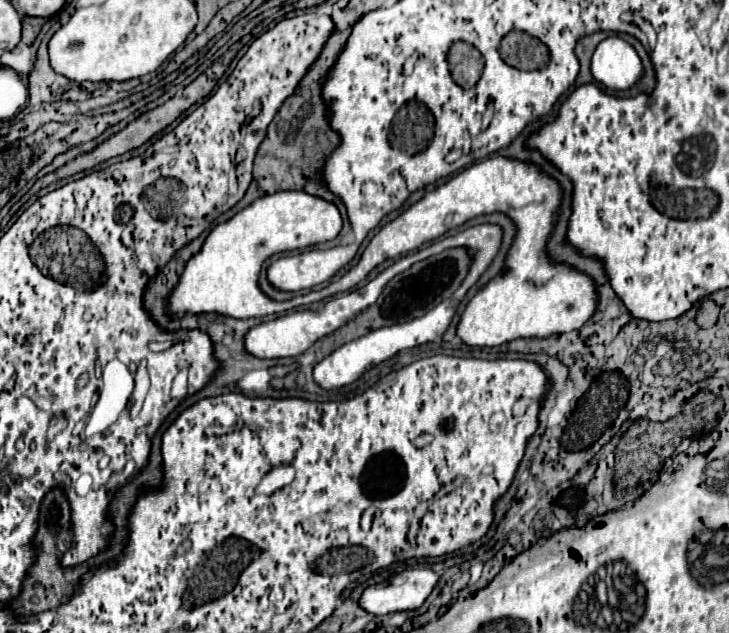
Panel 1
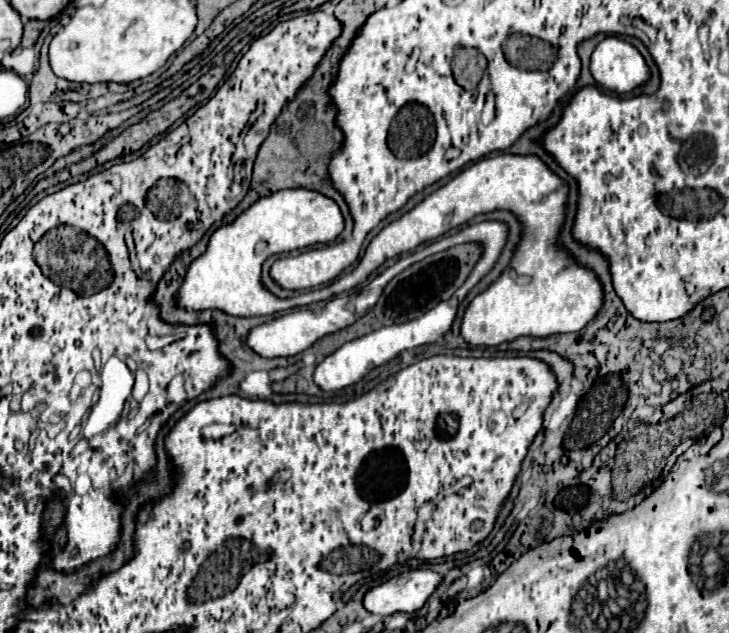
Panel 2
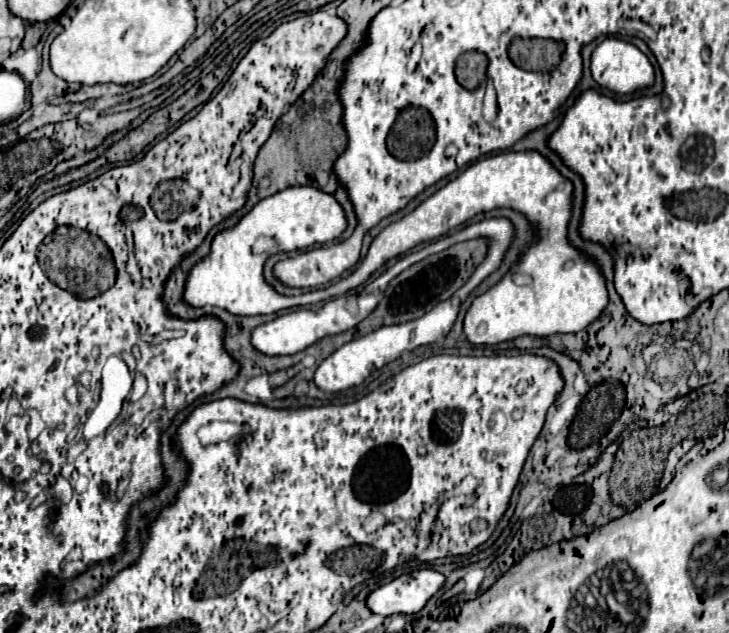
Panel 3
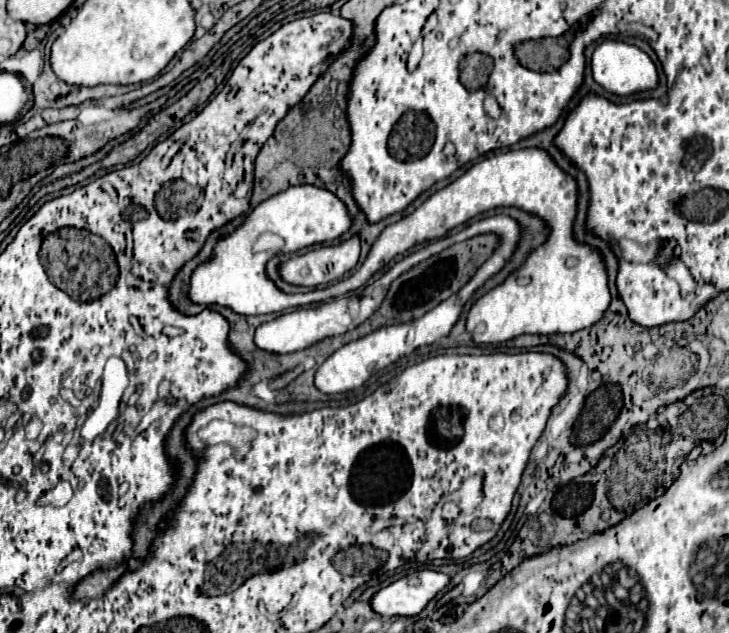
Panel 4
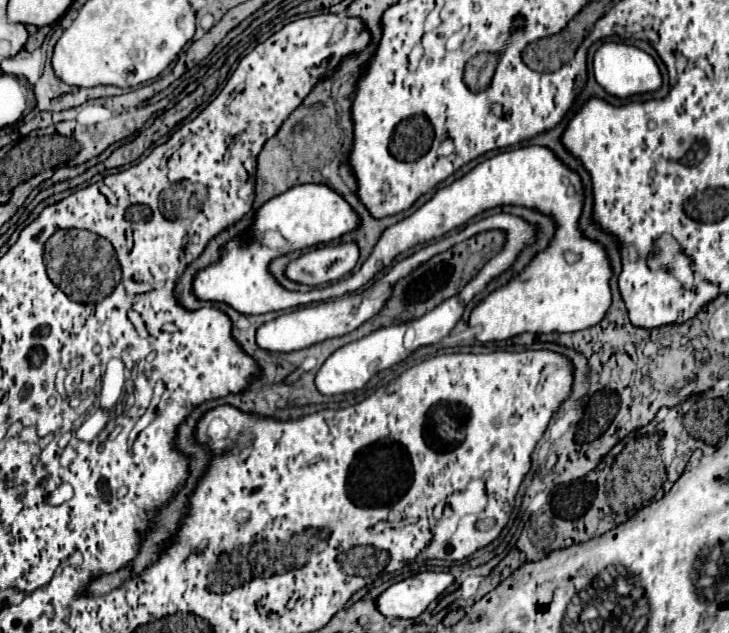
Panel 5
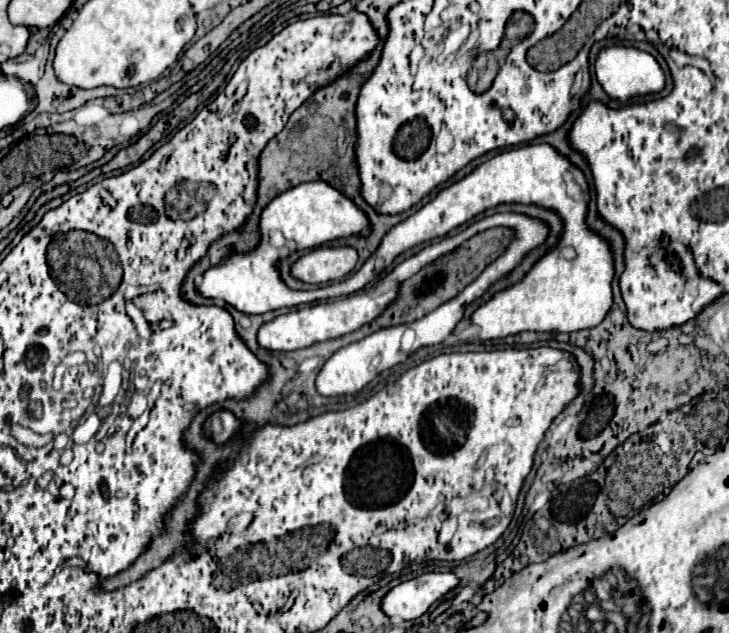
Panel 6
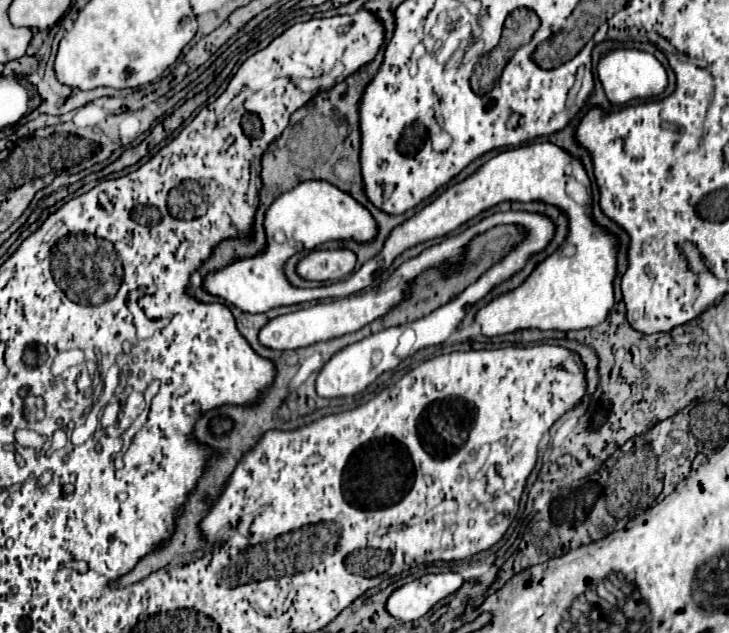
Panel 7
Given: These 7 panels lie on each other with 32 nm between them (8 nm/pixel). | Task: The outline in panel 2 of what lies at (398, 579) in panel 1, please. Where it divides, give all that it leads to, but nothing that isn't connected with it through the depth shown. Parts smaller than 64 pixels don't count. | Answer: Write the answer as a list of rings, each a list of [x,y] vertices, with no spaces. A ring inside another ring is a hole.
[[[416,568],[402,572],[388,582],[370,588],[364,594],[364,608],[378,616],[394,612],[416,612],[424,606],[428,596],[436,590],[442,576],[430,568]]]

